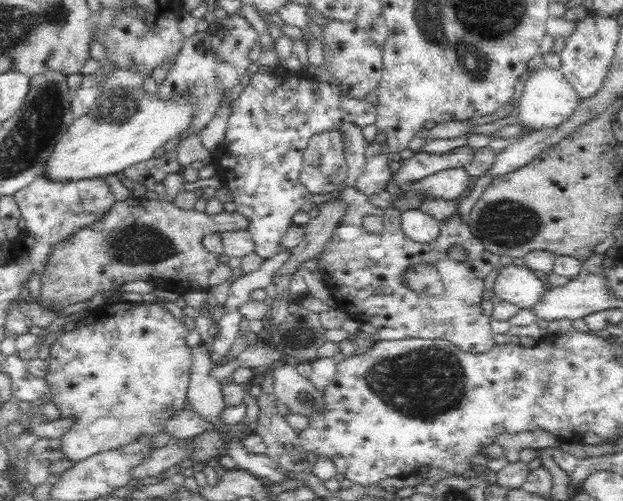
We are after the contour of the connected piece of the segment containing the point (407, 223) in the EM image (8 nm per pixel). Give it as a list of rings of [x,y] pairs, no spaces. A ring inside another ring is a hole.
[[[408,208],[401,210],[398,227],[408,238],[415,242],[433,242],[438,236],[439,220],[422,212],[419,208]]]

